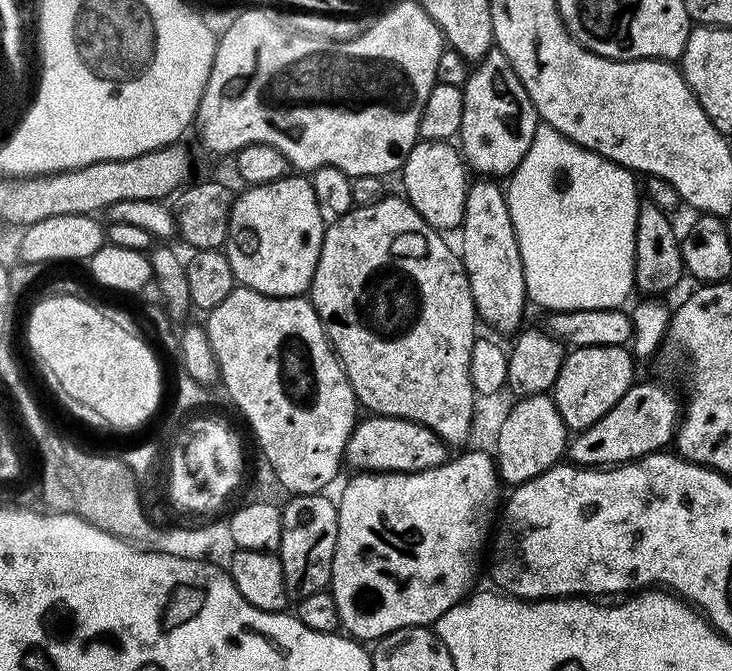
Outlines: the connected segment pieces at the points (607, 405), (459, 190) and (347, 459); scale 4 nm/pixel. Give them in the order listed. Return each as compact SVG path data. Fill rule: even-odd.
M586 346L572 348L562 362L562 370L558 370L558 378L551 390L552 401L556 403L558 414L568 430L581 432L584 428L594 426L606 410L610 410L630 390L634 383L632 377L634 357L627 347L618 346Z
M417 139L416 145L404 159L403 176L404 199L414 206L414 210L418 210L418 214L422 214L422 218L430 227L437 230L445 230L444 228L456 230L463 225L470 172L455 143L447 140Z
M369 415L353 428L344 451L344 464L362 472L421 472L442 466L450 448L444 439L426 426L393 416Z

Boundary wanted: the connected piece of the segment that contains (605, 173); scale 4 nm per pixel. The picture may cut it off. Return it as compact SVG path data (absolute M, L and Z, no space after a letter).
M537 127L526 158L522 158L506 184L508 209L522 254L524 281L531 303L548 312L602 310L620 308L623 300L633 295L634 230L642 203L635 178L621 164L578 146L558 130Z

